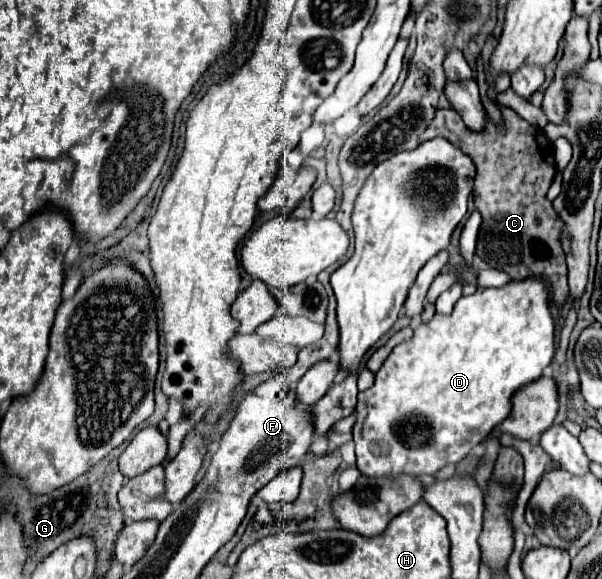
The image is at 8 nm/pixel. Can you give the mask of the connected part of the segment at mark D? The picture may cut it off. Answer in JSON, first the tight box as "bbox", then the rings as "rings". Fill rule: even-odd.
{"bbox":[354,277,554,477],"rings":[[[528,277],[528,279],[522,279],[522,281],[510,281],[502,287],[488,287],[488,289],[482,289],[480,293],[476,291],[474,295],[466,295],[466,297],[462,295],[458,299],[458,303],[454,305],[450,315],[434,313],[434,317],[428,323],[420,323],[414,329],[412,339],[396,345],[392,349],[390,357],[380,367],[380,371],[376,373],[376,383],[370,389],[358,393],[358,407],[356,407],[358,417],[356,417],[356,425],[354,425],[354,443],[356,443],[358,469],[368,477],[394,477],[394,475],[400,475],[400,473],[406,473],[406,475],[418,475],[418,473],[436,475],[442,467],[456,465],[476,445],[480,445],[496,425],[500,425],[510,415],[512,395],[518,389],[522,389],[528,381],[540,379],[542,371],[552,363],[552,357],[554,357],[554,319],[552,319],[552,311],[550,311],[548,287],[542,279]]]}

